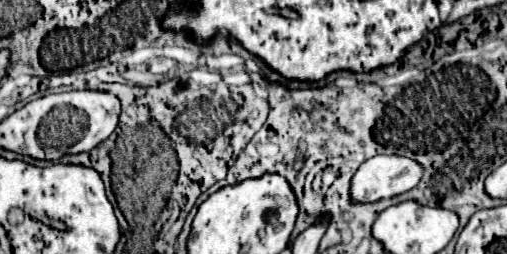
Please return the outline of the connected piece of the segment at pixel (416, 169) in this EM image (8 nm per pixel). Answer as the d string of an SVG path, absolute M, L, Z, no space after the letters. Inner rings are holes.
M375 155L351 177L351 203L377 203L413 189L421 179L421 165L399 155Z

